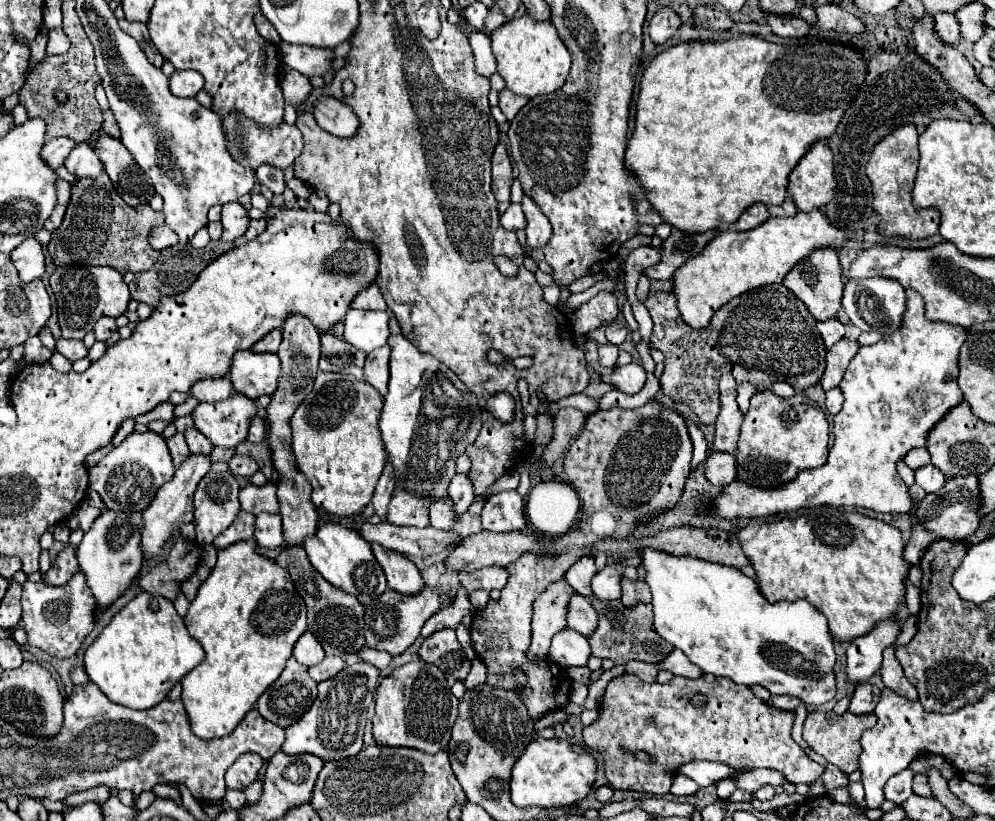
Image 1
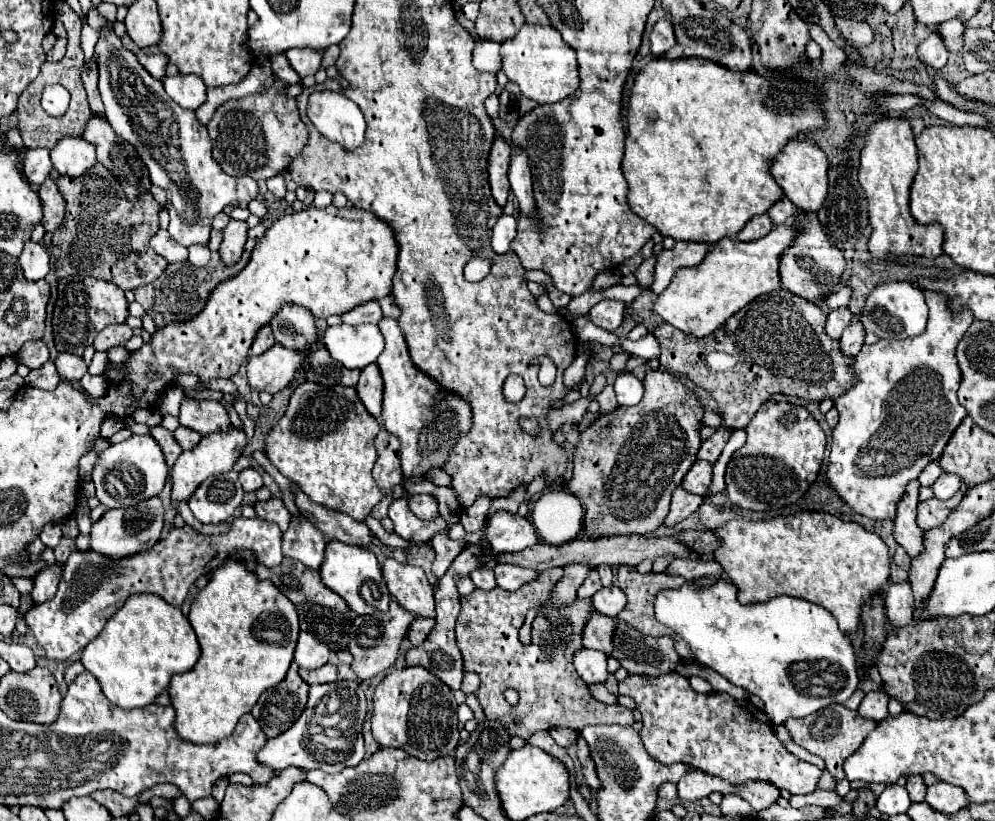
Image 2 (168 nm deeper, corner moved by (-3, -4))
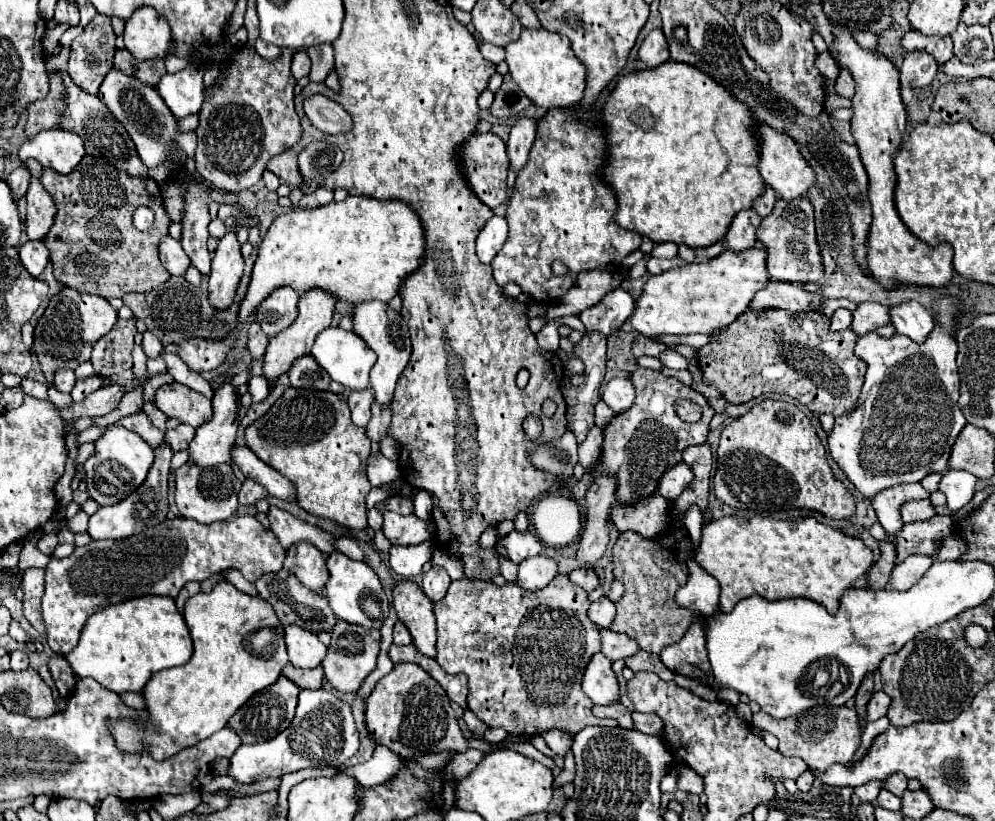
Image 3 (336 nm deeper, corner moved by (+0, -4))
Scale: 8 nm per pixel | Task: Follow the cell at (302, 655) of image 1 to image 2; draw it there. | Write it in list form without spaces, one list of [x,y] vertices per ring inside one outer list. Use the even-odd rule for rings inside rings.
[[[300,632],[294,660],[300,668],[314,670],[330,660],[330,650],[320,640],[314,640],[314,636],[310,636],[308,632]]]

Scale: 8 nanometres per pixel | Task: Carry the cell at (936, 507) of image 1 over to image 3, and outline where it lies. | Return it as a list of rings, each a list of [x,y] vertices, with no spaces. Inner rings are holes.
[[[911,500],[901,506],[901,520],[903,522],[915,522],[915,520],[929,520],[935,516],[935,508],[929,500]]]

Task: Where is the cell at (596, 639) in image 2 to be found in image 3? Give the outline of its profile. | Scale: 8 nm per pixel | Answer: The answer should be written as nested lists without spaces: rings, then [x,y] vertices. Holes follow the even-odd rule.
[[[601,630],[601,642],[603,642],[603,654],[607,658],[615,660],[625,660],[629,656],[635,656],[635,652],[639,650],[639,644],[635,640],[631,640],[625,634],[613,632],[613,630]]]

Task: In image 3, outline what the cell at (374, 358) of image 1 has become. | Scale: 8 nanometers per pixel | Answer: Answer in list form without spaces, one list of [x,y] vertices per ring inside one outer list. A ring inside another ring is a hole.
[[[367,388],[365,392],[351,392],[349,394],[349,410],[351,410],[351,420],[355,426],[361,426],[365,428],[369,418],[371,418],[371,400],[373,400],[373,394],[371,390]]]

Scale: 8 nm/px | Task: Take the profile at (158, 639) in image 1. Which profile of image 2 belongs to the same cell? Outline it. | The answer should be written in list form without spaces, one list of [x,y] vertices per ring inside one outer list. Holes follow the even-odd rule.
[[[134,594],[112,616],[112,620],[104,626],[104,630],[96,636],[96,640],[84,648],[80,662],[84,664],[84,668],[90,674],[96,676],[96,680],[102,686],[102,692],[108,696],[108,700],[112,704],[132,710],[132,708],[144,708],[144,706],[152,704],[156,700],[156,696],[168,688],[172,676],[184,674],[186,670],[194,668],[198,658],[200,658],[200,646],[198,646],[196,634],[188,622],[188,618],[182,614],[182,610],[170,606],[160,596]]]

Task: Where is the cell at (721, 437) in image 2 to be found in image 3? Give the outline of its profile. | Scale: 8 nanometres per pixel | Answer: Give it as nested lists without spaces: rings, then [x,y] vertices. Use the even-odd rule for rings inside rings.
[[[699,444],[699,446],[685,448],[683,462],[693,470],[695,476],[693,476],[693,482],[687,486],[687,490],[671,504],[667,530],[655,538],[645,538],[629,530],[629,532],[623,532],[613,546],[613,564],[615,564],[613,574],[615,578],[623,580],[625,594],[623,594],[623,600],[615,604],[617,614],[611,624],[611,630],[627,634],[629,638],[635,638],[641,650],[651,654],[659,654],[663,648],[679,642],[691,624],[691,612],[675,602],[675,592],[689,578],[687,560],[691,552],[697,548],[689,538],[689,532],[683,524],[683,516],[691,506],[697,506],[703,512],[703,524],[709,522],[709,518],[705,516],[705,510],[707,510],[707,498],[709,498],[709,474],[713,464],[711,446]]]

